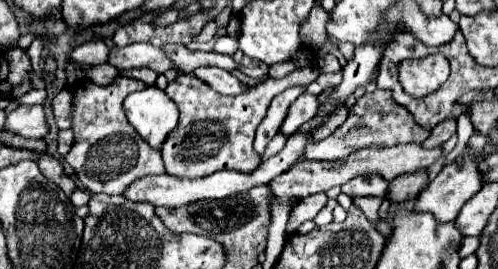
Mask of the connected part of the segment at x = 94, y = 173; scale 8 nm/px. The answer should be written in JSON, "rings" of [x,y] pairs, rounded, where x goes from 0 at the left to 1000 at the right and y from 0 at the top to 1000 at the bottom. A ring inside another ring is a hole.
{"rings":[[[233,286],[217,316],[197,316],[181,294],[169,294],[145,323],[149,539],[129,591],[149,628],[173,710],[245,725],[273,665],[329,643],[321,561],[297,554],[297,532],[265,480],[245,405],[245,375],[261,346],[293,323],[297,309],[261,286]],[[173,420],[181,435],[173,435]]]}

